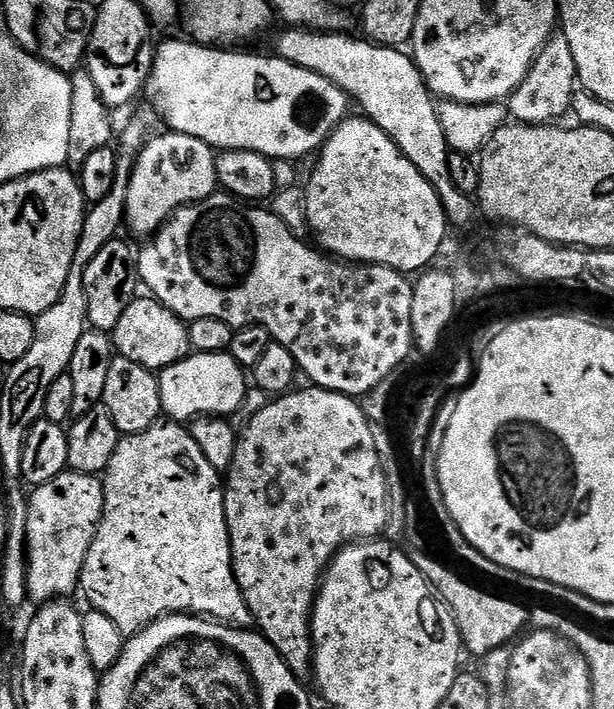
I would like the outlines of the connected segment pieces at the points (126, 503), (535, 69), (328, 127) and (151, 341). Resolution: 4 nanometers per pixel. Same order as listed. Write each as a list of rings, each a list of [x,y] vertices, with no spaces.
[[[172,419],[151,424],[146,430],[142,430],[133,436],[124,436],[118,442],[114,450],[114,458],[110,458],[108,469],[102,474],[104,481],[104,513],[96,526],[94,542],[86,554],[86,562],[82,566],[79,591],[89,600],[95,611],[106,614],[118,630],[127,638],[137,636],[146,626],[150,626],[155,620],[163,616],[175,616],[177,614],[191,614],[211,618],[217,622],[223,622],[233,628],[253,627],[252,611],[246,606],[246,598],[236,581],[236,575],[232,569],[232,551],[230,550],[230,534],[226,522],[226,510],[224,509],[224,484],[222,476],[207,460],[206,455],[194,440],[189,429],[183,423],[177,423]]]
[[[554,34],[542,46],[542,50],[534,58],[526,78],[522,78],[520,85],[515,88],[506,101],[508,115],[513,121],[521,124],[551,124],[560,122],[564,115],[572,112],[572,96],[578,91],[574,54],[570,51],[570,42],[562,34]]]
[[[184,38],[184,40],[168,40],[164,45],[159,45],[156,48],[156,58],[152,61],[152,73],[148,75],[148,81],[144,84],[142,96],[143,99],[146,98],[152,103],[153,110],[164,119],[165,125],[163,127],[165,129],[198,138],[202,142],[209,144],[213,150],[226,152],[250,150],[251,152],[267,156],[271,161],[290,160],[296,162],[299,161],[299,156],[308,156],[311,152],[312,155],[319,153],[325,142],[332,137],[332,131],[349,115],[349,96],[338,86],[334,86],[334,82],[322,78],[322,74],[314,74],[310,70],[302,70],[302,66],[294,66],[290,62],[280,59],[275,54],[269,55],[270,57],[251,56],[248,52],[223,52],[223,50],[225,50],[223,47],[195,43],[188,38]]]
[[[151,296],[132,300],[110,335],[117,355],[155,372],[174,365],[192,352],[188,324]]]

